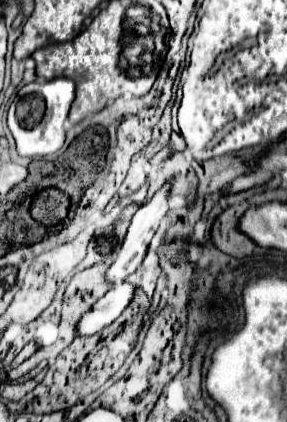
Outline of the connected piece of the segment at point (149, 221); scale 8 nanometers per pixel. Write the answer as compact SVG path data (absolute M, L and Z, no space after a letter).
M168 186L158 190L144 206L136 210L136 214L130 220L126 238L116 252L114 262L106 270L106 282L116 284L124 282L144 260L146 250L150 246L150 240L154 238L160 220L168 212Z

